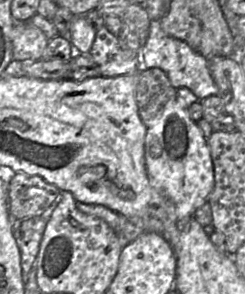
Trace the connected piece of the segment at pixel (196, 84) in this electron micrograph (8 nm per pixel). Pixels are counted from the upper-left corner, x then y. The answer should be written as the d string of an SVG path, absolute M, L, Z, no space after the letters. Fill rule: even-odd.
M160 20L150 23L149 36L139 53L139 72L151 68L161 69L175 89L186 87L199 99L219 95L219 89L209 70L208 60L193 50L186 42L167 35L161 28Z

